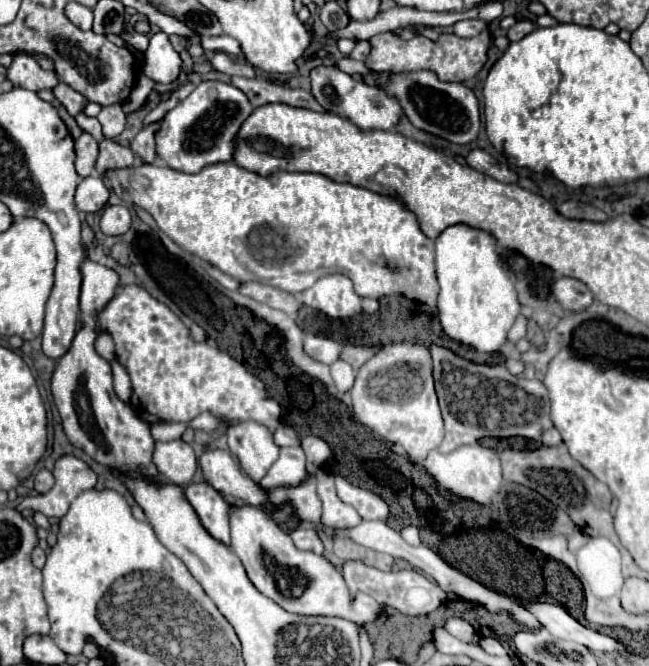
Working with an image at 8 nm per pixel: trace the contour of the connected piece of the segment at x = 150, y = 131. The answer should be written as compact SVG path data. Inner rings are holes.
M160 122L148 124L144 130L138 132L138 136L132 140L132 150L136 156L140 156L144 162L152 164L156 158L156 142L154 142L154 134L160 128Z

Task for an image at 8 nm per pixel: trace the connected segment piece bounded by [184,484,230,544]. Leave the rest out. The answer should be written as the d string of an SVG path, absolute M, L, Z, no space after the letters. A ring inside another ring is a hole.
M190 484L184 488L188 502L198 512L204 528L220 542L230 542L230 526L228 526L228 502L212 488Z

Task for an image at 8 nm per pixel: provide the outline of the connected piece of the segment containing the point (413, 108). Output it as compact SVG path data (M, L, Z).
M432 70L400 72L390 74L386 84L378 84L388 96L396 98L406 114L406 118L430 134L436 134L454 144L468 144L476 140L480 132L480 106L470 88L460 82L440 82Z

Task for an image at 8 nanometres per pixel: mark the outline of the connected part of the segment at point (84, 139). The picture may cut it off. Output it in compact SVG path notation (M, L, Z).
M82 132L82 136L76 140L76 172L80 176L92 176L94 164L99 152L99 144L90 134Z

